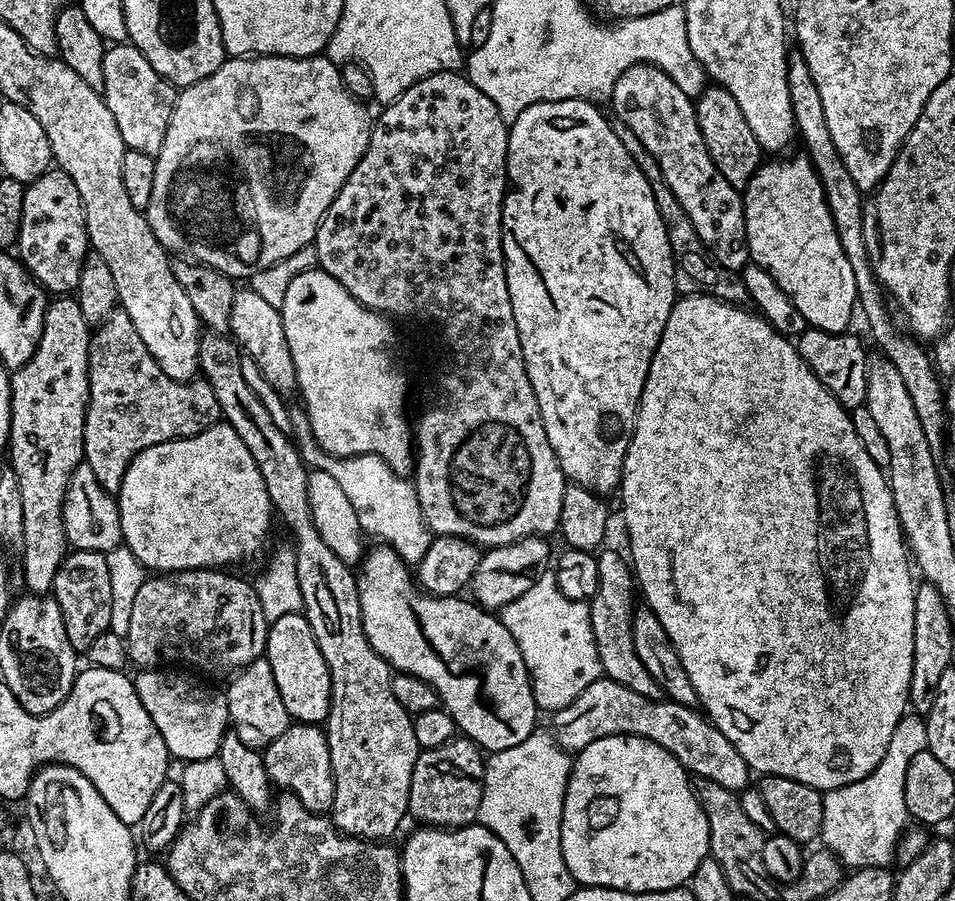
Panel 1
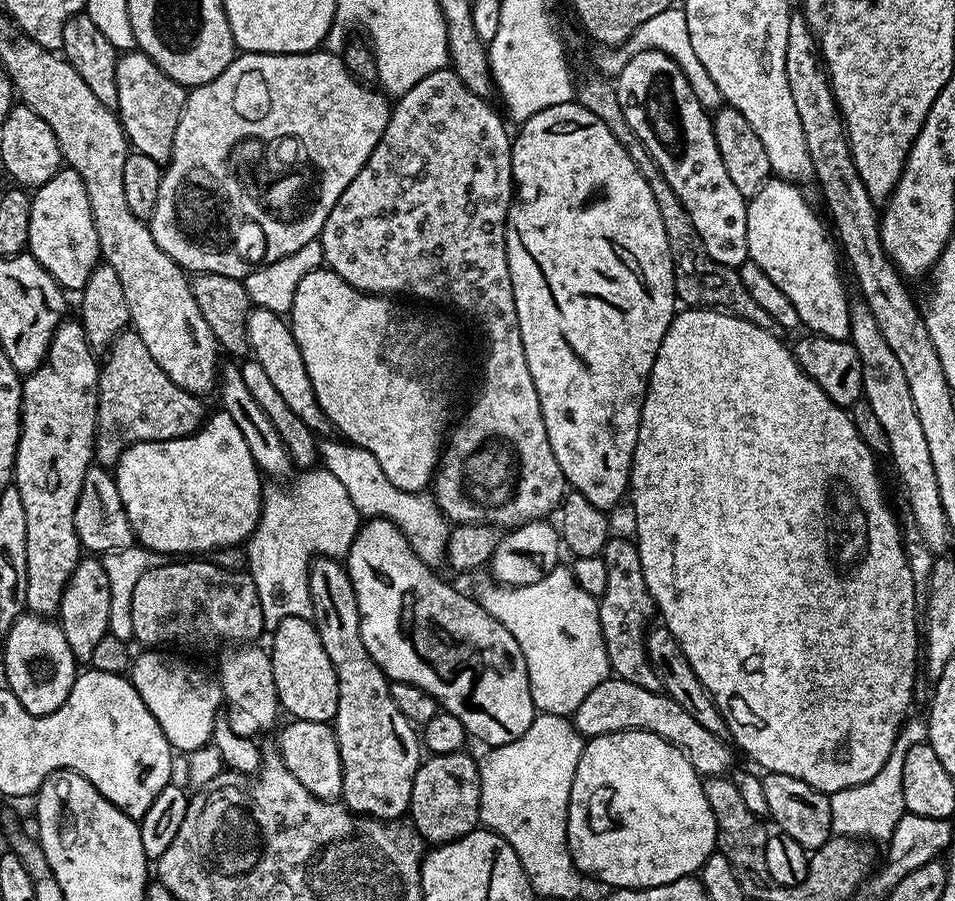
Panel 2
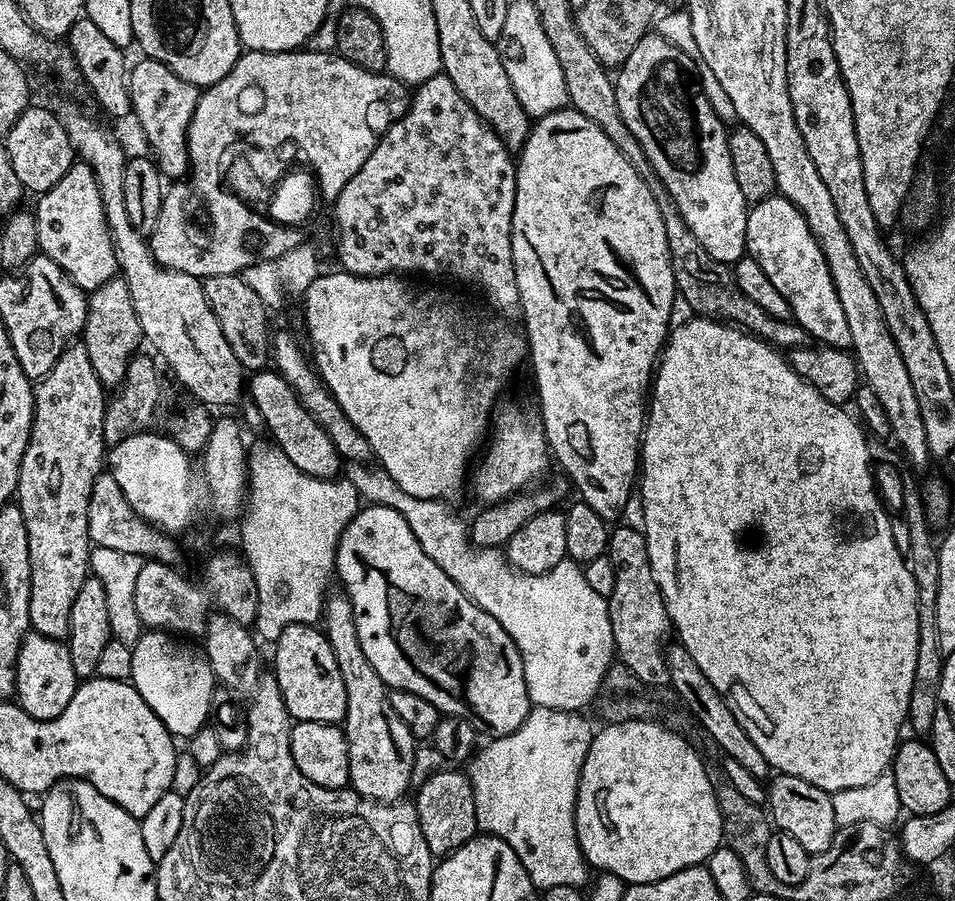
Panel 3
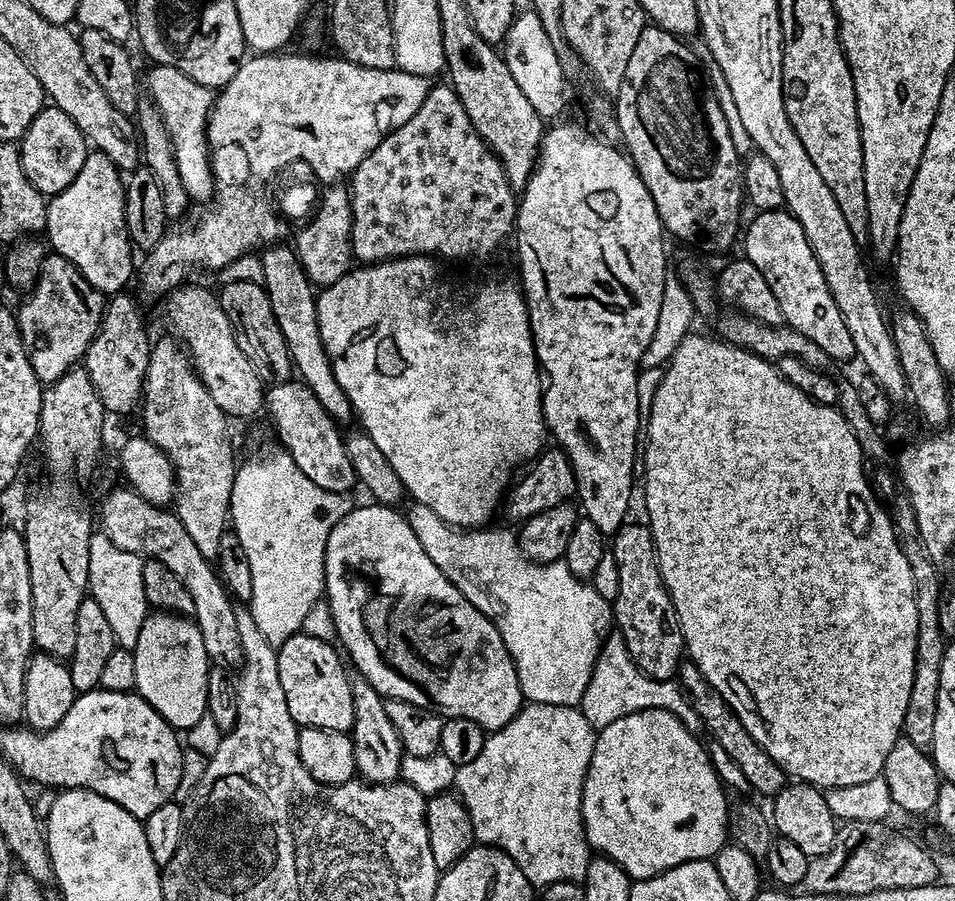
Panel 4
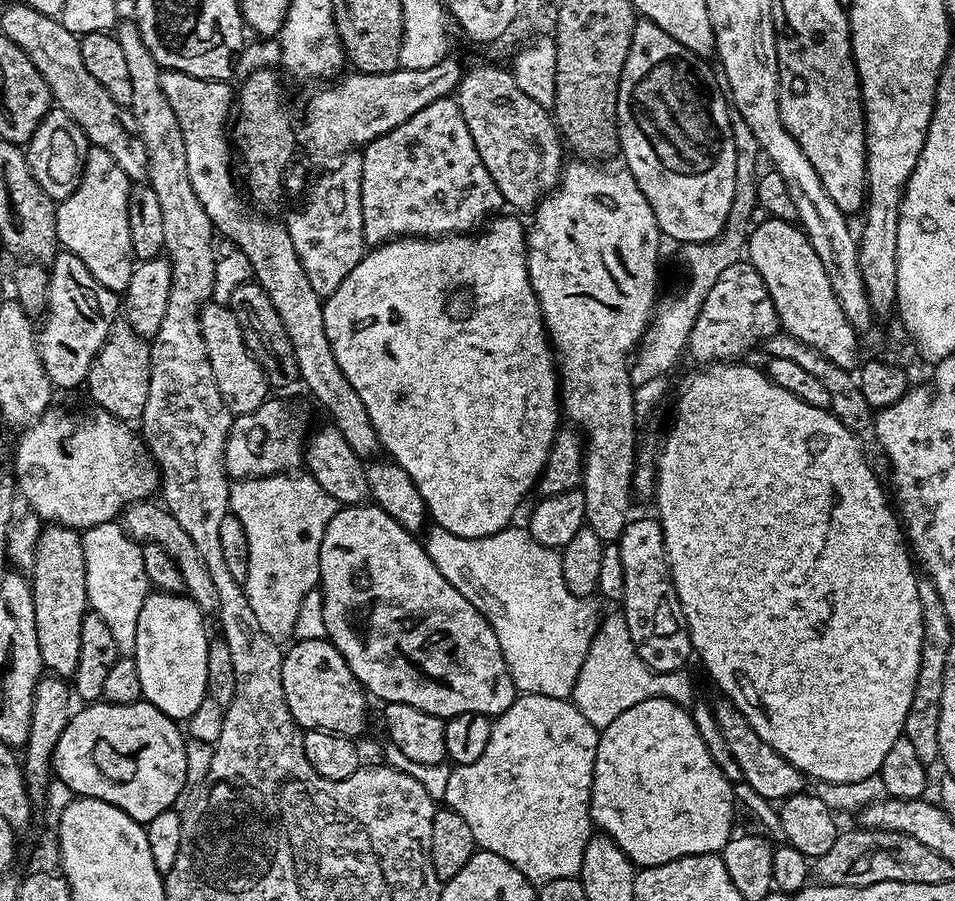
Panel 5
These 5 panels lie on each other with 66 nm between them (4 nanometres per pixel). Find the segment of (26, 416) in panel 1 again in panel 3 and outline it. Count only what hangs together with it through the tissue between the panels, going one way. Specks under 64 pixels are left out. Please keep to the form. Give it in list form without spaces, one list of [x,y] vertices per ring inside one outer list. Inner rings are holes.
[[[73,342],[54,362],[50,374],[35,381],[34,418],[22,466],[16,483],[15,499],[26,518],[26,534],[30,534],[30,628],[46,638],[64,640],[70,630],[70,609],[82,582],[90,574],[90,541],[88,538],[88,503],[96,477],[106,464],[104,442],[104,410],[106,389],[100,383],[94,366],[90,366],[88,347]]]

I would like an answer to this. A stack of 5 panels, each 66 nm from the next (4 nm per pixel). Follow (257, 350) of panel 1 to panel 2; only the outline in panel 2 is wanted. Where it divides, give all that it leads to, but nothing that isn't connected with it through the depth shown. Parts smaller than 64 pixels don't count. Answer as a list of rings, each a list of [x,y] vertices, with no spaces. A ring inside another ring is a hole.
[[[253,307],[248,313],[246,334],[251,355],[261,364],[286,406],[306,424],[311,433],[320,438],[331,437],[334,432],[332,423],[326,418],[322,406],[318,406],[314,386],[310,386],[310,376],[306,374],[306,362],[302,362],[298,342],[294,342],[291,323],[279,312]]]

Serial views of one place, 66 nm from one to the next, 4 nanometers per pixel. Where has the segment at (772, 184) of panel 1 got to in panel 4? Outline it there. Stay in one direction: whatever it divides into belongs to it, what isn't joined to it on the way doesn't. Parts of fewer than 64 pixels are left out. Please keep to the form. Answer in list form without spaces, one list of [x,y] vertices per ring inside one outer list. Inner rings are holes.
[[[787,210],[757,211],[755,215],[748,229],[746,224],[742,232],[743,255],[762,270],[762,278],[766,278],[770,290],[774,290],[774,298],[778,298],[778,306],[782,306],[784,323],[822,346],[833,362],[853,359],[856,356],[854,338],[850,338],[850,330],[846,330],[846,322],[842,322],[842,314],[838,314],[838,306],[834,306],[822,266],[818,266],[818,258],[814,258],[802,226],[798,226]]]

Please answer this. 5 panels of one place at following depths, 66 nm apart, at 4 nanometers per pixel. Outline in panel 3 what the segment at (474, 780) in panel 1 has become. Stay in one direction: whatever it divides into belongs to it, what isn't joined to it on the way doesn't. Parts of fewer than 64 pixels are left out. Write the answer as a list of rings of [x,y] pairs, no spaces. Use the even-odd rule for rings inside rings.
[[[444,766],[441,772],[428,776],[420,784],[414,797],[418,822],[426,846],[430,846],[433,857],[443,858],[470,842],[478,834],[476,811],[474,810],[474,790],[467,771]]]

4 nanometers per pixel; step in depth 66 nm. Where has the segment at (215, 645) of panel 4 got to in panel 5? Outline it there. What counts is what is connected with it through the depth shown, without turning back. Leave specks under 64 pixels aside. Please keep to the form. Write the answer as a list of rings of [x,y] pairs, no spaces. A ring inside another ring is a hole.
[[[151,499],[140,500],[137,504],[132,504],[125,508],[122,513],[122,527],[133,540],[141,545],[157,544],[174,558],[178,570],[184,579],[184,592],[192,597],[192,600],[206,614],[215,613],[218,606],[218,594],[214,591],[214,582],[210,579],[210,574],[206,571],[206,565],[202,562],[202,557],[198,554],[198,546],[194,546],[194,541],[186,535],[186,530],[182,530],[181,524],[174,519],[174,514],[170,514],[163,503],[152,504]]]

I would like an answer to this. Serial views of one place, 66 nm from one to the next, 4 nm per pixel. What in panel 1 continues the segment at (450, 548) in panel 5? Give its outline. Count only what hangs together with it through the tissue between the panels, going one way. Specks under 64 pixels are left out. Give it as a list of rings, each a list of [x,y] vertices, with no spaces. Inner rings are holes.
[[[296,410],[292,415],[292,431],[294,443],[300,456],[309,469],[330,474],[334,482],[346,494],[350,506],[354,506],[354,514],[358,518],[358,526],[365,537],[377,536],[381,545],[392,548],[409,566],[419,564],[422,554],[432,545],[434,533],[424,521],[420,509],[416,485],[408,476],[400,476],[380,456],[374,454],[358,454],[357,456],[331,456],[312,437],[312,428],[308,424],[308,416],[303,410]],[[555,575],[541,576],[522,598],[499,609],[498,615],[514,642],[518,642],[518,650],[522,650],[528,678],[532,681],[532,693],[541,713],[554,714],[570,706],[590,682],[601,679],[588,604],[582,600],[567,600],[558,590]]]

